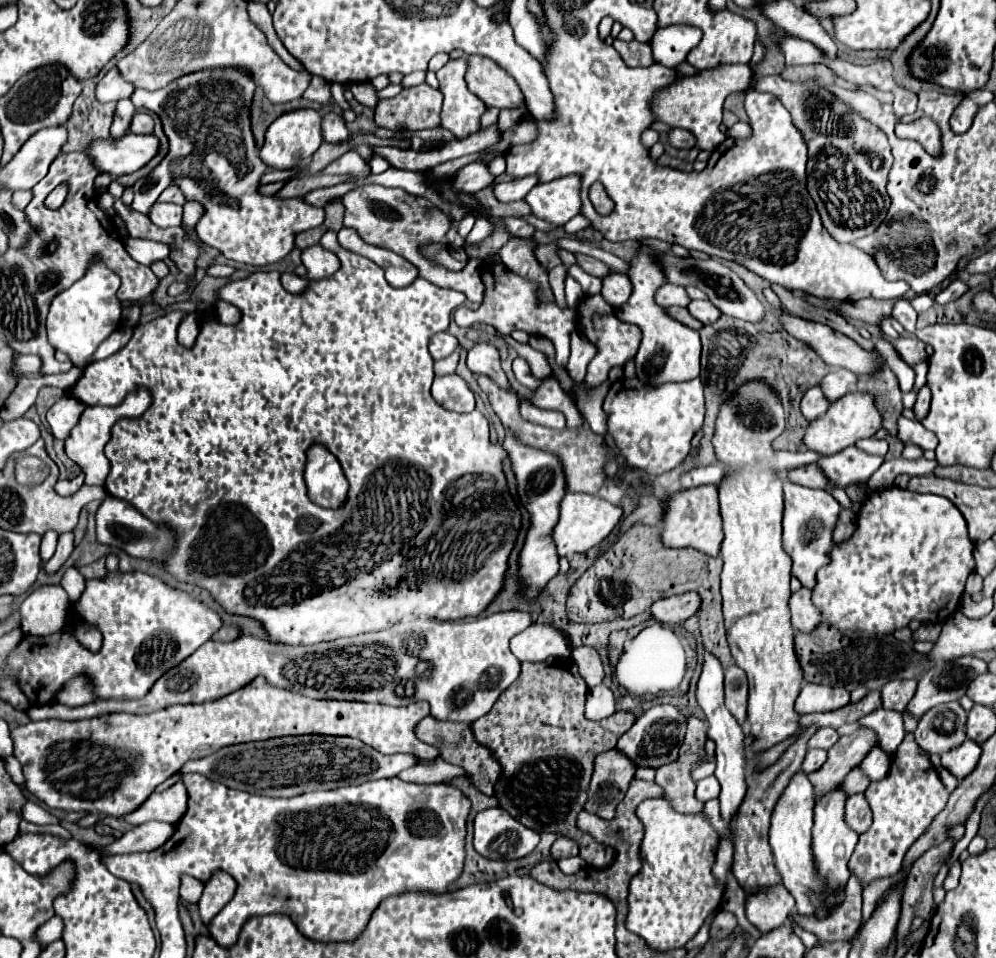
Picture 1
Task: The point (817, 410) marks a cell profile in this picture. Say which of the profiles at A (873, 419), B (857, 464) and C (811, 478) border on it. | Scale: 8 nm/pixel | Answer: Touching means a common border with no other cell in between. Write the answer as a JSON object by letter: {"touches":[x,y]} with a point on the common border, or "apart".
{"A":{"touches":[821,414]},"B":"apart","C":"apart"}

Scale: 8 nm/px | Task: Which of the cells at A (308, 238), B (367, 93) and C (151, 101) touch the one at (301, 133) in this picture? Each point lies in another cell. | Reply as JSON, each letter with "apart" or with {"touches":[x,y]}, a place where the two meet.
{"A":"apart","B":"apart","C":{"touches":[261,160]}}

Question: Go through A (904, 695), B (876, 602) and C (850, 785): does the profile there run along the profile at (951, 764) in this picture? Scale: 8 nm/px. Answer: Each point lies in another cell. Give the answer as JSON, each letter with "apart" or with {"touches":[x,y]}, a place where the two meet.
{"A":"apart","B":"apart","C":"apart"}

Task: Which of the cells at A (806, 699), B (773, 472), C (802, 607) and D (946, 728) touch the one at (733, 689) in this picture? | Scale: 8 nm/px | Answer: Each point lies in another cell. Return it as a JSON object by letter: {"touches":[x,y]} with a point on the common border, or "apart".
{"A":"apart","B":{"touches":[747,689]},"C":"apart","D":"apart"}

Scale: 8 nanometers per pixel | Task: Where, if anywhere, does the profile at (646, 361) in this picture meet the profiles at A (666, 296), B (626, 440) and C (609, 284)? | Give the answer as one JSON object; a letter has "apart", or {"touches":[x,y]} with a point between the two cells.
{"A":{"touches":[655,300]},"B":{"touches":[663,384]},"C":{"touches":[630,293]}}

